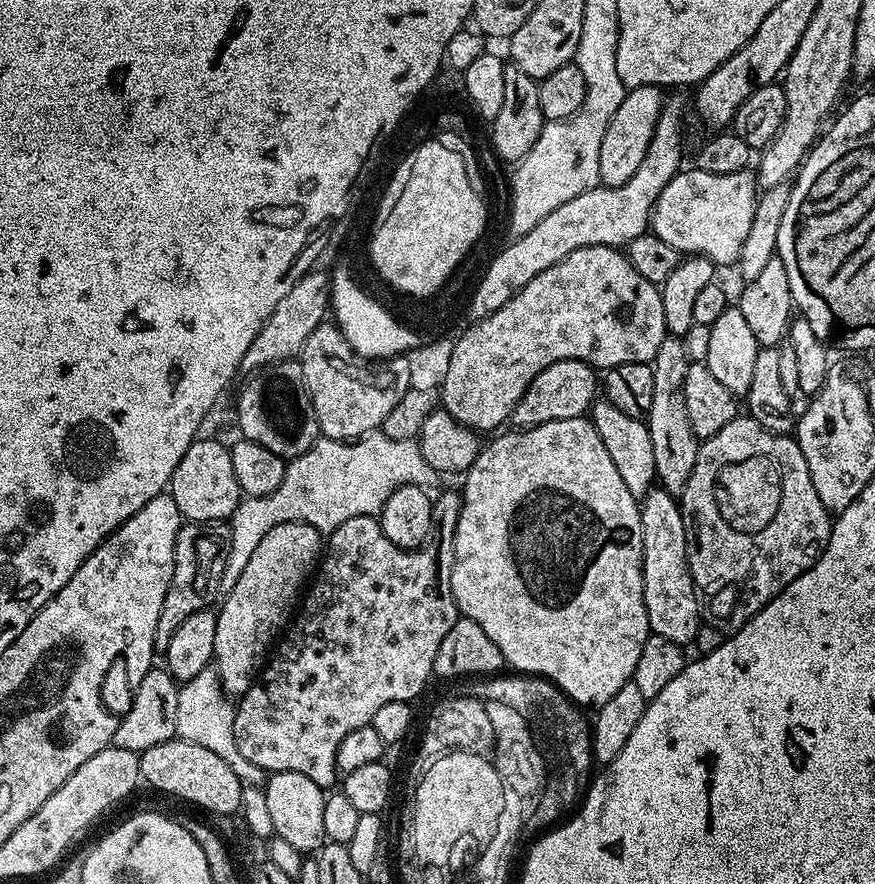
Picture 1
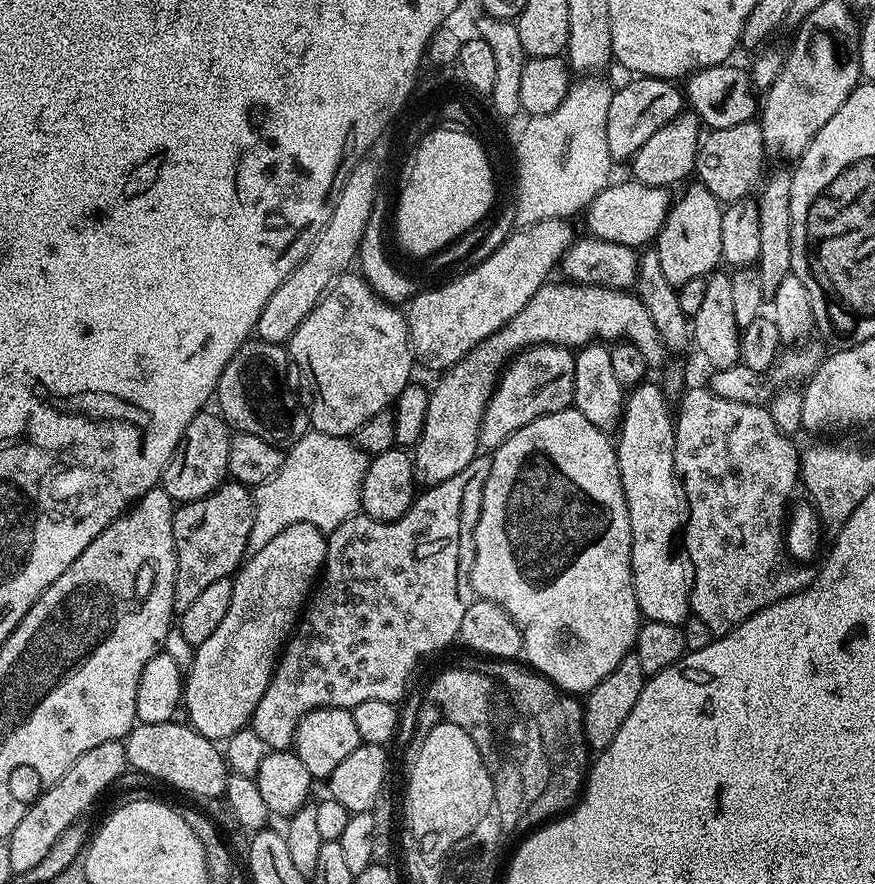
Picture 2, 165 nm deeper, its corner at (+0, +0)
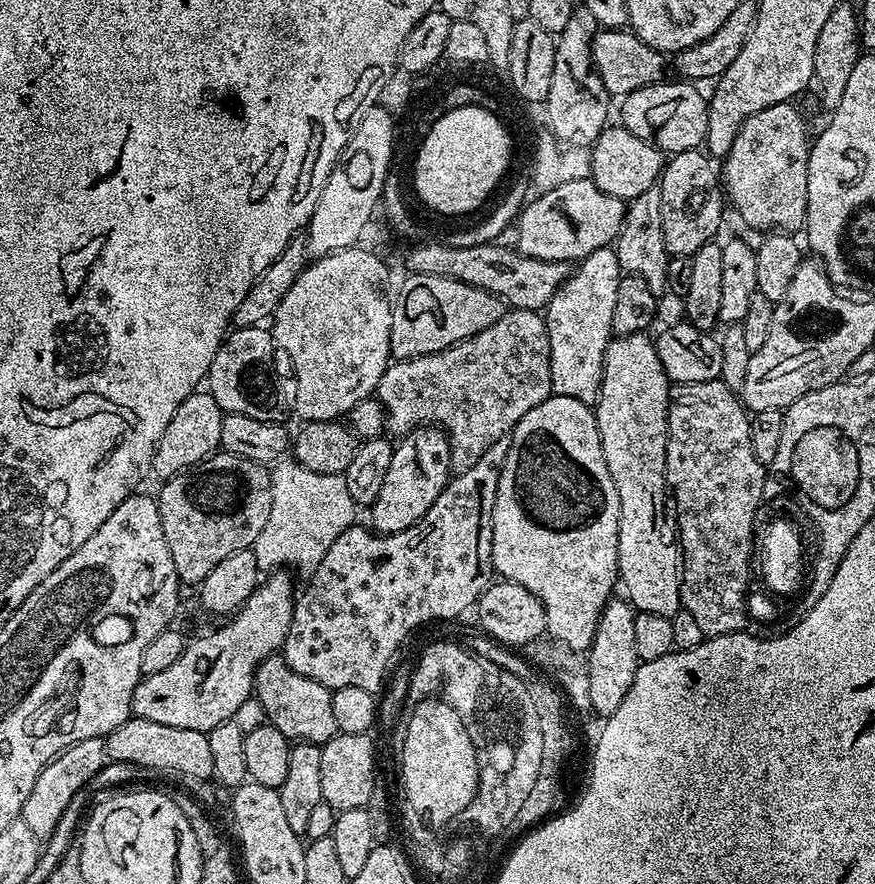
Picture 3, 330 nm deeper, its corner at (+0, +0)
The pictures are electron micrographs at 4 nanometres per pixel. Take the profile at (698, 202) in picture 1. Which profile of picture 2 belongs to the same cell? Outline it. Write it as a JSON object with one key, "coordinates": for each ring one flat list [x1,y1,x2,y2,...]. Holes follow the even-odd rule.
{"coordinates":[[625,178,621,184,616,183,609,183,607,188,603,188,588,203,587,231,606,242,622,242,622,246,643,249,655,241,664,219,668,216,668,210,672,207,673,197,669,189,639,184,637,180,631,178]]}

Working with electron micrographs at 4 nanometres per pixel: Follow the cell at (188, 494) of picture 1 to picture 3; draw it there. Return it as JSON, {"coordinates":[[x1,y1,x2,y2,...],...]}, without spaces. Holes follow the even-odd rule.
{"coordinates":[[208,391,191,392,182,402,182,406,174,410,174,418,170,418,170,426,166,426,162,438,156,444,152,455,151,475,157,476,157,481,163,482,203,464,220,448,224,418,225,413,220,411,218,402,214,402]]}

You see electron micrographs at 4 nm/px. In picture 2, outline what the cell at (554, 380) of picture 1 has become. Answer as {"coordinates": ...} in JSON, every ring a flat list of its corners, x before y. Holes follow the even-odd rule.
{"coordinates":[[536,344,533,348,525,348,524,351,517,352,501,372,500,378,496,382,496,389,492,392,486,410,482,414,480,448,494,450,502,442,506,442,506,438,510,438,518,430,522,430,522,426,526,426,546,414,554,414,558,410,569,407,574,398,575,361,576,352,573,349,563,348,557,344]]}

